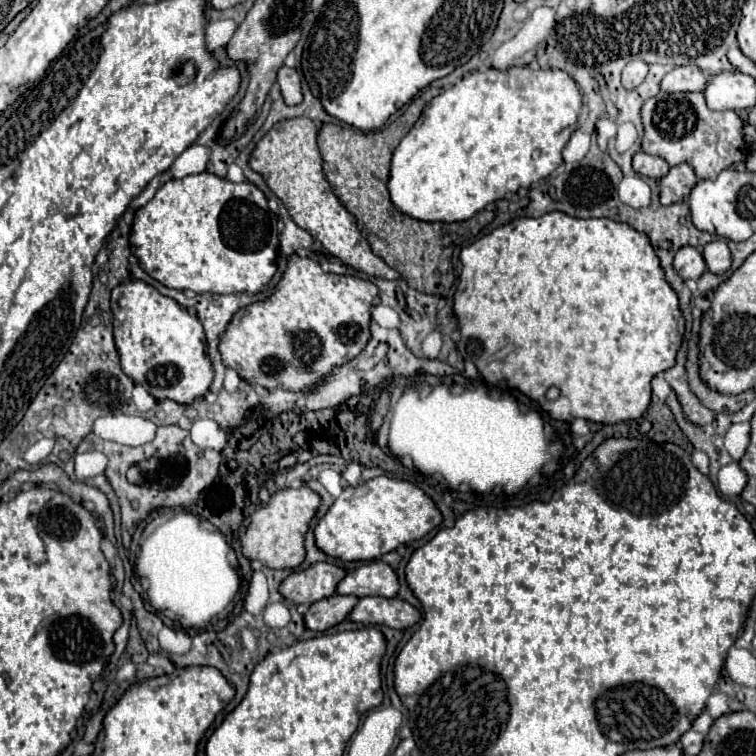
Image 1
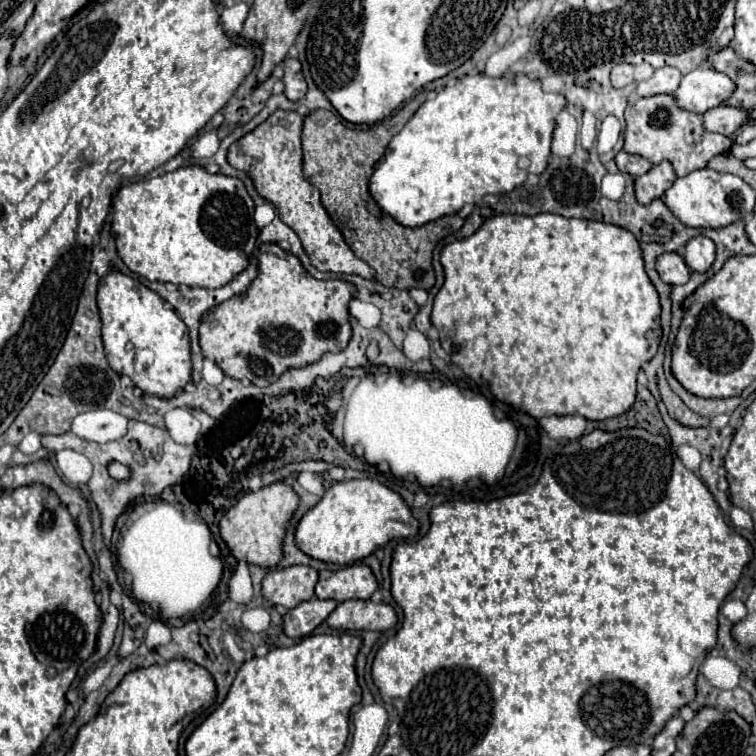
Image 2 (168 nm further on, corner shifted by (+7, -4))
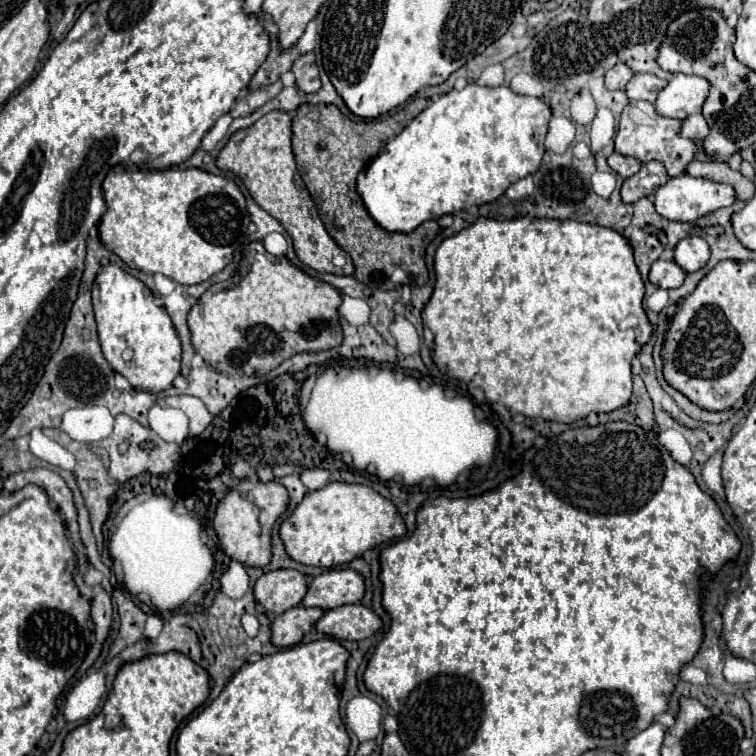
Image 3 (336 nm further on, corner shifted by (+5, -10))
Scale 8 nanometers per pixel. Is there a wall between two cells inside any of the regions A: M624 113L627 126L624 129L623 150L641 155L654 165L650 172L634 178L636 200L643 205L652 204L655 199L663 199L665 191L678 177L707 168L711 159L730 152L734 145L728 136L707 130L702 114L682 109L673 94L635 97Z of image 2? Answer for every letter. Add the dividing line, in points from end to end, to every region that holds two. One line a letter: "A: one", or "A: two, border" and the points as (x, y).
A: two, border (654, 166), (666, 160), (674, 168), (678, 176)

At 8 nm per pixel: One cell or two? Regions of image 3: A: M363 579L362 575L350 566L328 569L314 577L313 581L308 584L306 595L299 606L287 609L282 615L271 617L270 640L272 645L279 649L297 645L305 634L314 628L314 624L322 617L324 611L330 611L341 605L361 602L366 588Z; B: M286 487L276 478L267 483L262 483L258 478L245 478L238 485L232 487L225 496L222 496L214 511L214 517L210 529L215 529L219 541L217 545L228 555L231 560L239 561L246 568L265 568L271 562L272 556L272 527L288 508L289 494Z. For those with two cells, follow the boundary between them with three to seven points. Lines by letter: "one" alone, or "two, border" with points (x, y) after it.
A: two, border (300, 605), (308, 607), (318, 606), (323, 611)
B: one

